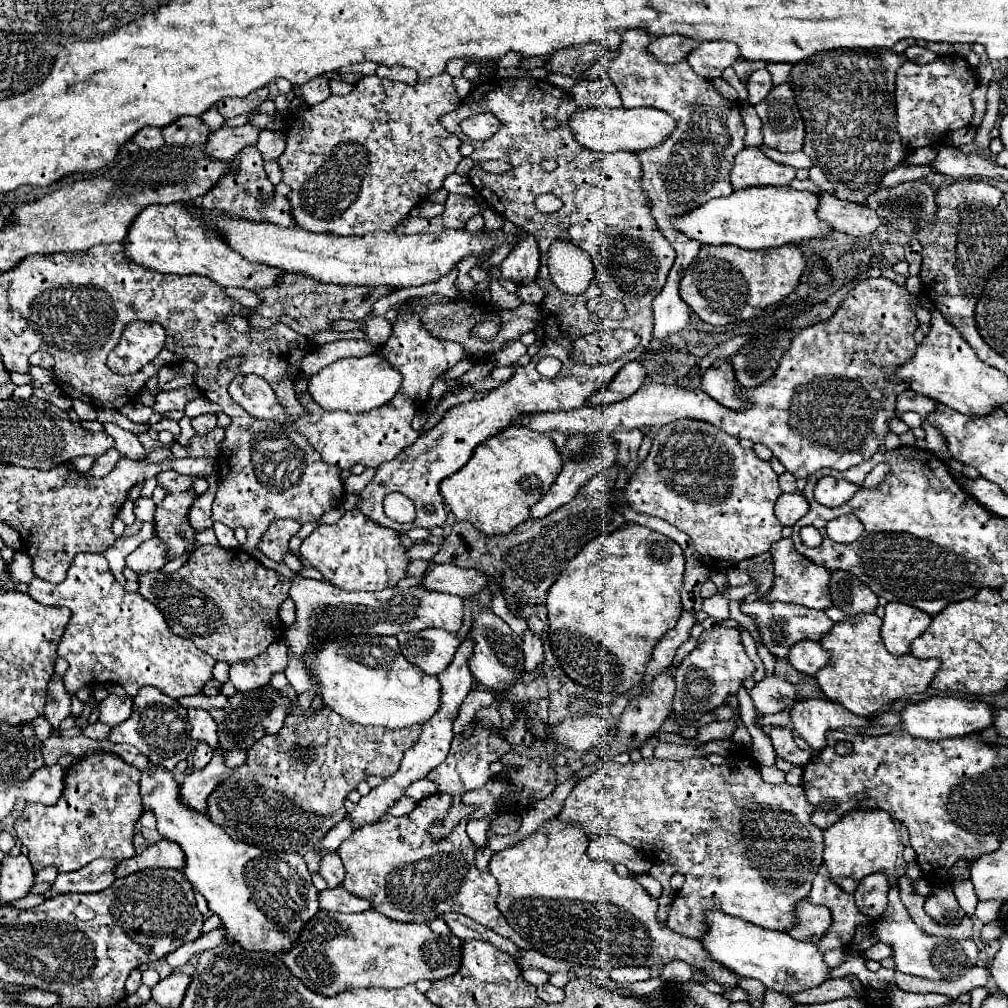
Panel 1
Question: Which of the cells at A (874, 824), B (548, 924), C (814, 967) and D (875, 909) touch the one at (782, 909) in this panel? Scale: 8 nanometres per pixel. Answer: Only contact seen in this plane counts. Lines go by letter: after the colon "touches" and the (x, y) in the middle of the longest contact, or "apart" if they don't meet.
A: touches (823, 847)
B: touches (577, 823)
C: touches (738, 918)
D: apart

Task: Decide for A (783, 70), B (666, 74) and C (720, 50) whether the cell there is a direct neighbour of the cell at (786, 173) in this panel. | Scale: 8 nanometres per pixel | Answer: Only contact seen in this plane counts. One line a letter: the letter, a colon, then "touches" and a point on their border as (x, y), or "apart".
A: apart
B: touches (731, 168)
C: apart

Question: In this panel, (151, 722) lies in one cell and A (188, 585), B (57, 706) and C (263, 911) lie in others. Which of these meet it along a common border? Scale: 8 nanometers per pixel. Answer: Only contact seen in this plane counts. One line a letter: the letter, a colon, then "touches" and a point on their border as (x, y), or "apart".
A: apart
B: apart
C: touches (162, 767)

